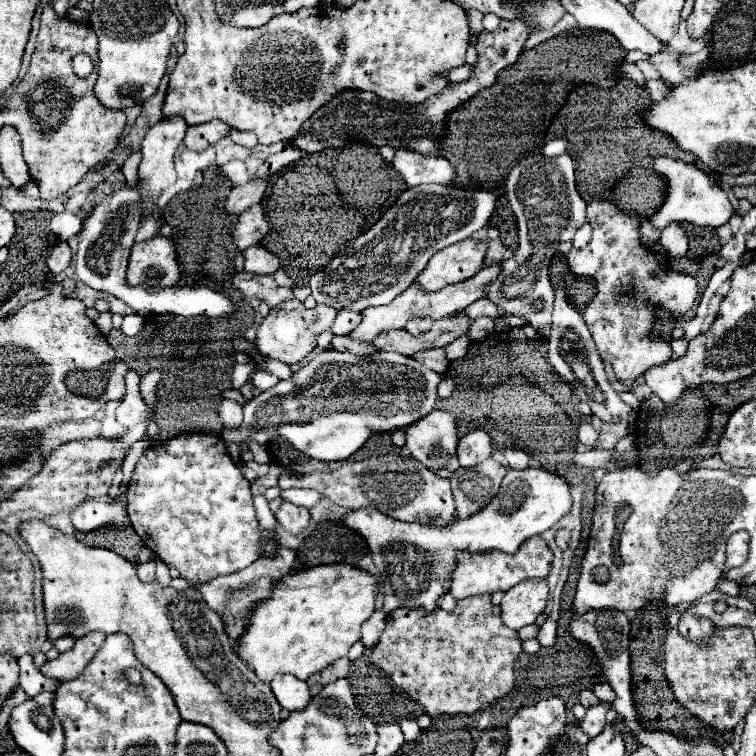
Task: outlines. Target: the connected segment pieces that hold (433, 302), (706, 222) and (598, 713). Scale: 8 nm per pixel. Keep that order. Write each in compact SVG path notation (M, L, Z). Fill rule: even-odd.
M494 264L494 266L486 266L482 268L474 278L470 280L464 280L464 282L458 282L458 284L452 284L452 286L446 286L438 292L422 292L422 288L418 288L416 284L412 284L408 290L404 290L400 296L394 298L394 302L386 304L386 306L376 306L376 308L366 308L362 312L362 322L360 326L350 332L348 336L354 338L354 340L364 340L364 342L372 342L380 332L384 330L390 330L390 328L404 328L406 322L410 318L432 318L432 320L440 320L444 316L450 316L452 312L458 312L462 308L466 308L468 304L480 300L480 298L486 298L486 284L494 282L498 278L498 272L502 270L502 264Z
M654 158L652 162L654 162L654 170L662 172L668 180L666 200L664 200L662 208L654 216L650 216L650 222L658 230L666 228L674 220L696 224L702 228L718 228L718 226L728 224L728 220L734 214L734 208L732 208L726 192L718 184L714 184L702 170L698 170L692 164L672 160L672 158Z
M598 702L596 706L588 708L588 712L586 712L584 720L580 722L580 726L582 726L582 730L584 730L590 738L598 736L598 732L604 728L604 724L606 724L606 712L608 712L608 710L610 710L610 704L608 704L608 702Z

